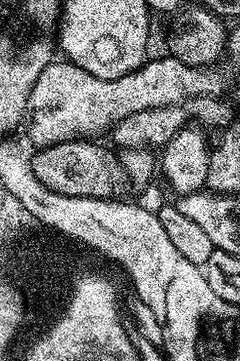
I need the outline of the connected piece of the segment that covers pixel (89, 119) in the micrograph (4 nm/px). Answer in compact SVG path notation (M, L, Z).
M163 54L155 60L149 59L138 70L130 74L122 74L118 78L98 78L90 74L90 70L82 70L82 66L72 63L67 58L53 59L38 74L34 86L28 94L28 108L26 111L26 128L28 124L28 136L36 143L37 149L48 148L58 142L67 140L79 140L81 138L100 138L100 135L111 133L112 128L122 118L130 118L130 114L138 114L142 110L162 108L181 104L183 100L189 100L195 96L220 96L223 93L224 84L215 71L215 67L195 68L171 54Z

